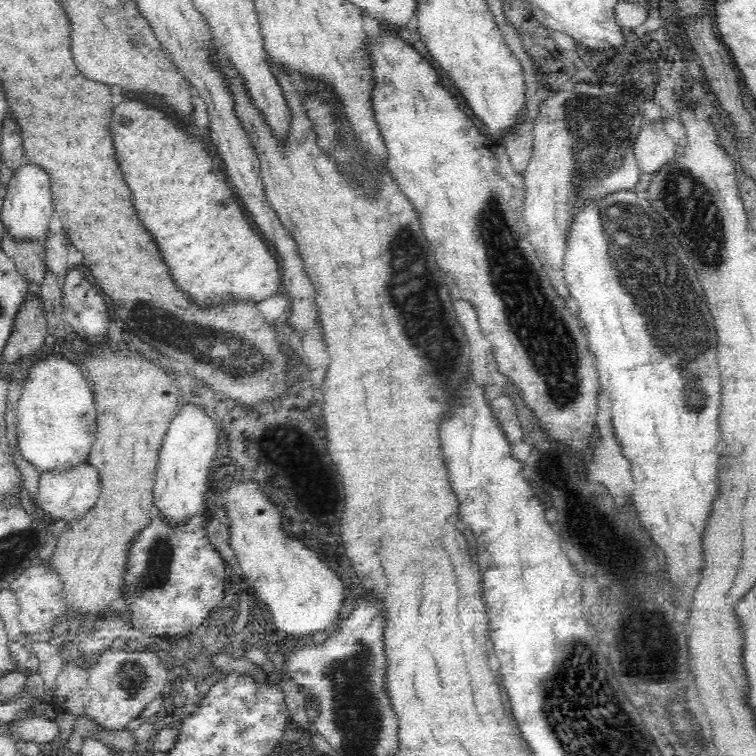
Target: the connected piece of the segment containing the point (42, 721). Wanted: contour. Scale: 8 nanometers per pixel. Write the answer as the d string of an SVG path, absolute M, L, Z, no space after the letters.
M44 716L16 718L10 723L10 731L12 731L14 742L16 739L30 739L38 744L52 742L60 734L56 721Z

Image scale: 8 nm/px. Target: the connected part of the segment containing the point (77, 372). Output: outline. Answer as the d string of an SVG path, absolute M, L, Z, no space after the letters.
M50 352L28 369L19 396L17 448L39 471L64 470L87 460L97 431L97 412L91 381L85 370L68 358Z

